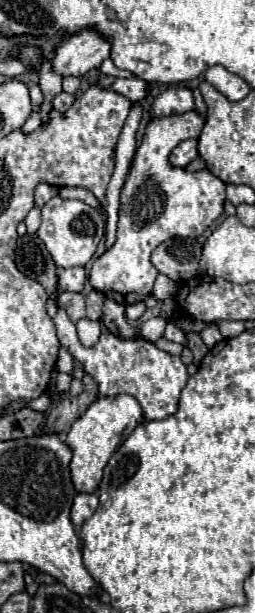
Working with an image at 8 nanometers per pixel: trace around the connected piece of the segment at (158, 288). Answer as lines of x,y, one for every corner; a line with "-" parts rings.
162,274
156,278
154,290
152,290
152,294
154,294
156,300
166,300
166,298
174,296
176,292
178,292
178,284
174,280
170,280
168,276
162,276

